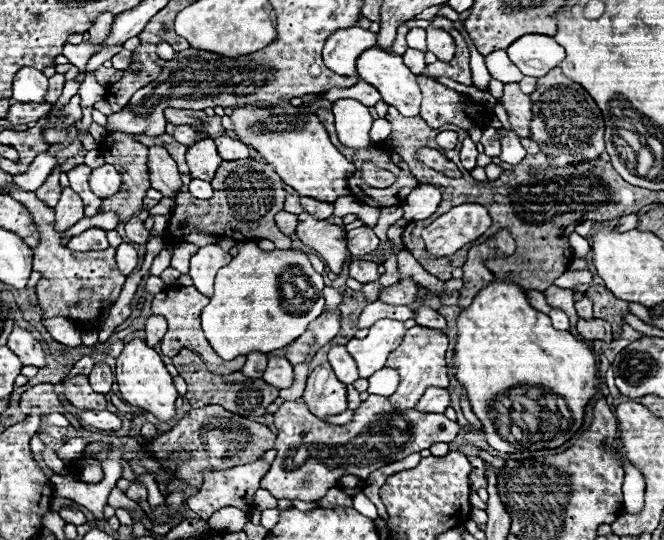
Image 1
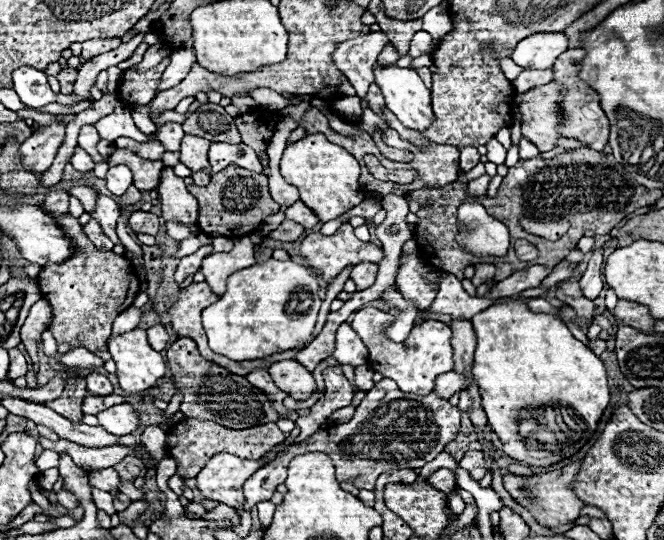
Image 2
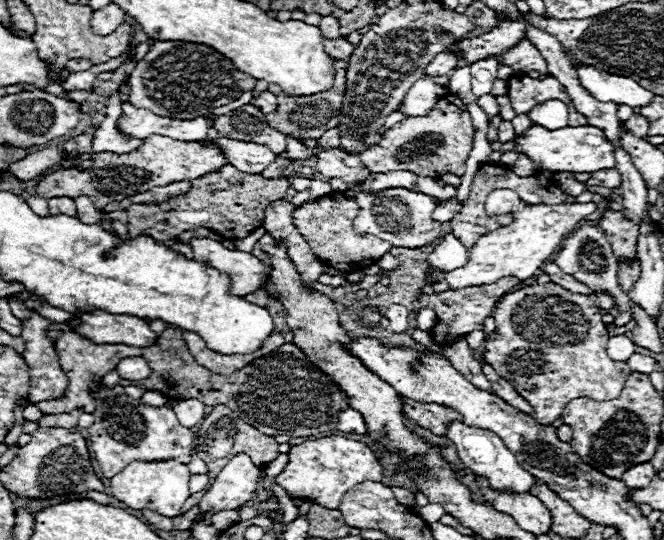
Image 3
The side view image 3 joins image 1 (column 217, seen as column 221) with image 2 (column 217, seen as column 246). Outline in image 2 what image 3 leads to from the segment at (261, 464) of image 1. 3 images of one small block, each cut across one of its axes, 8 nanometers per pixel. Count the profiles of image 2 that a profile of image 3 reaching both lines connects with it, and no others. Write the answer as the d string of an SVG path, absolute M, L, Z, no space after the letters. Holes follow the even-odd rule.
M232 454L214 456L196 476L204 500L238 508L244 502L242 486L260 468L258 460L240 460Z

